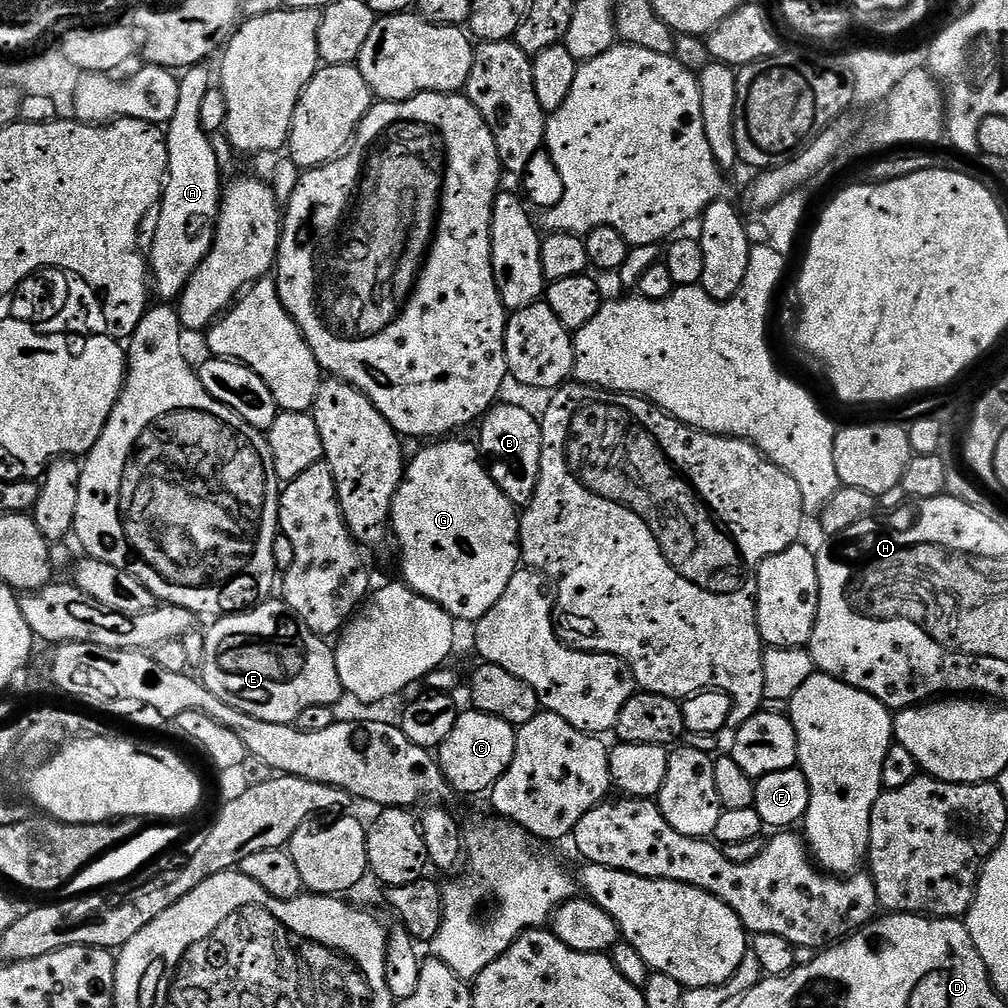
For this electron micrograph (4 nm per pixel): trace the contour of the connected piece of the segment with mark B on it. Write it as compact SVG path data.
M497 402L484 413L479 421L480 455L487 467L490 478L517 506L527 506L538 486L538 474L542 462L542 430L540 420L528 408L520 404Z

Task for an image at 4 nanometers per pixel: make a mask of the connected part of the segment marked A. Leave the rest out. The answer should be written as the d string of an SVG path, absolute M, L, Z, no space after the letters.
M204 66L183 69L179 77L178 106L174 110L174 118L170 118L166 126L168 174L155 213L156 229L152 232L152 249L146 252L155 295L157 292L159 299L164 302L179 301L190 278L206 254L210 254L216 220L220 217L220 160L212 145L213 137L202 126L202 101L206 99L206 90L214 86L213 73L211 76L206 69Z

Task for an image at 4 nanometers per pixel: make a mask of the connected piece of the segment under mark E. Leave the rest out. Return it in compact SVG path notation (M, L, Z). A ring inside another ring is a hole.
M269 598L254 608L221 616L213 624L216 625L204 632L204 661L198 672L210 694L218 694L218 698L234 706L234 710L262 718L262 722L295 725L302 710L309 706L331 708L345 695L333 645L293 616L283 599Z

